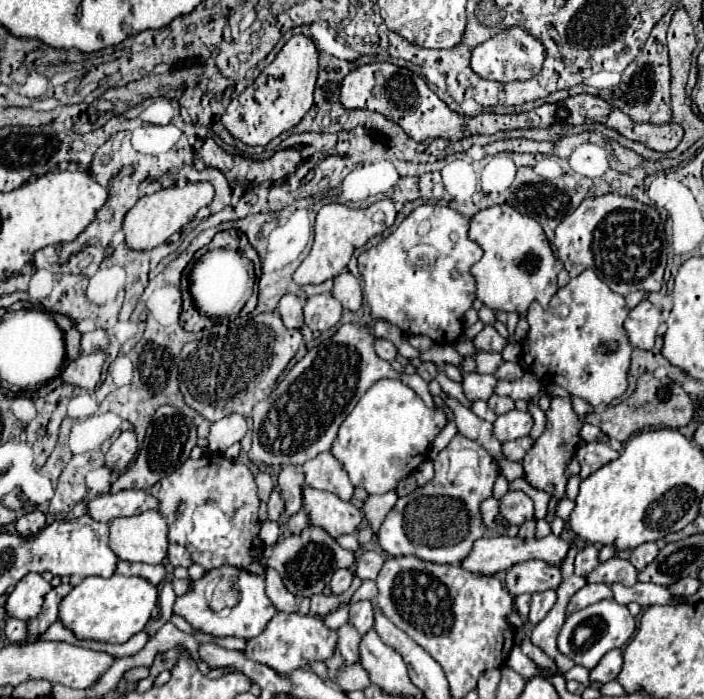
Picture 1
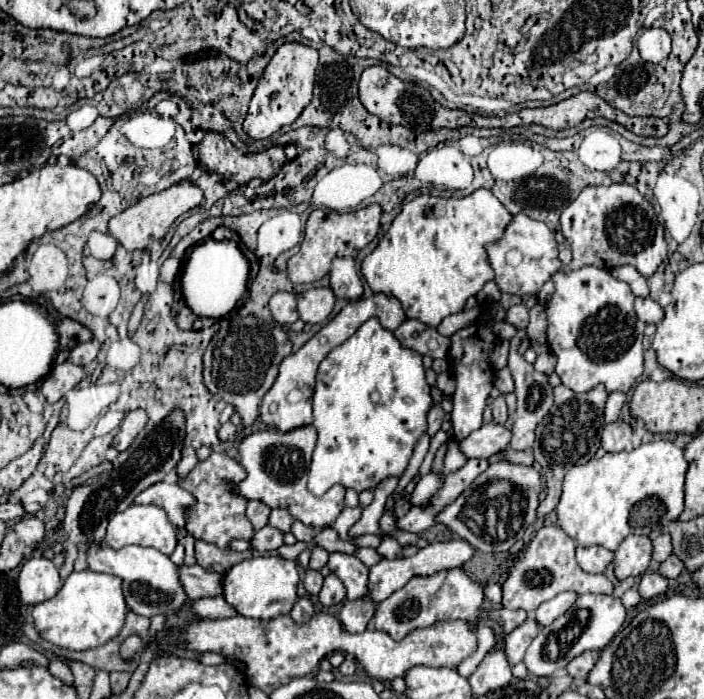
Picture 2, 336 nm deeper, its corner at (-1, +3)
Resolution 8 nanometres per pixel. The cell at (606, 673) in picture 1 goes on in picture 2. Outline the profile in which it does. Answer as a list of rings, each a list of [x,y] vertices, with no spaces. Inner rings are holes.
[[[583,652],[581,656],[577,656],[577,658],[573,658],[569,662],[567,672],[573,678],[583,678],[585,680],[587,674],[589,674],[589,670],[593,670],[595,664],[597,664],[597,654],[595,652]]]

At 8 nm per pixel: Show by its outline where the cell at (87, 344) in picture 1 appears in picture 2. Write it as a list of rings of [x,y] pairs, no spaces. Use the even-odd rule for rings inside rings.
[[[95,338],[89,340],[89,342],[77,344],[77,346],[70,351],[66,361],[79,364],[79,366],[87,366],[91,360],[95,360],[95,356],[99,354],[99,348],[101,348],[101,344],[99,344]]]

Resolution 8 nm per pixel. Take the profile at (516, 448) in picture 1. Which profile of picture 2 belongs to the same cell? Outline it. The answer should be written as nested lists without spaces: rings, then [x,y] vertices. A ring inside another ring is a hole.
[[[517,332],[511,342],[509,342],[509,358],[507,358],[507,366],[513,374],[515,380],[515,394],[517,394],[517,414],[515,414],[515,424],[513,424],[513,440],[511,440],[511,448],[513,450],[529,450],[535,442],[535,426],[545,418],[545,414],[551,410],[553,406],[553,388],[547,382],[547,376],[537,372],[533,368],[533,364],[525,362],[525,358],[517,352],[521,340],[527,338],[525,332]]]

